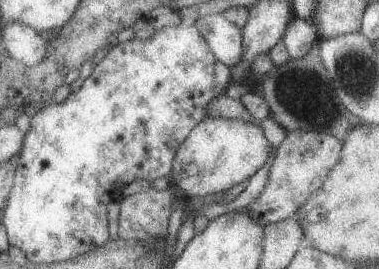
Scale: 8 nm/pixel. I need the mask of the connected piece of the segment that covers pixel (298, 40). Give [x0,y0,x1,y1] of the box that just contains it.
[282,16,320,59]

